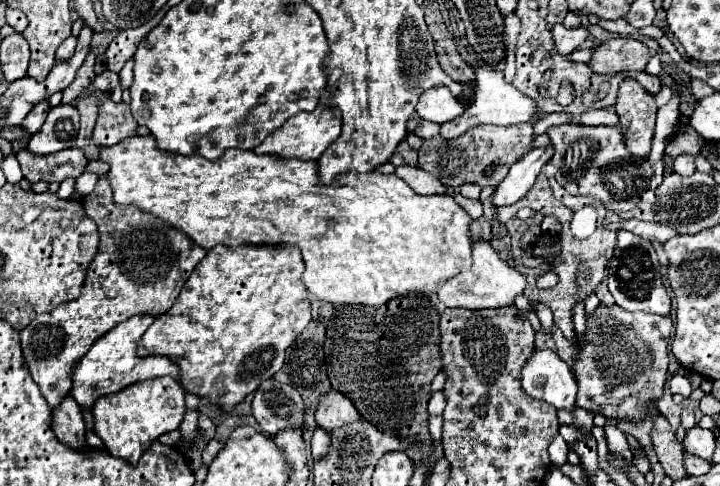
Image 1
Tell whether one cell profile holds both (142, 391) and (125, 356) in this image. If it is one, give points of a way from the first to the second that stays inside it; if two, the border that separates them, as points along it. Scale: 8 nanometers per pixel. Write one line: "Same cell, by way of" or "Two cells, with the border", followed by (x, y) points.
Two cells, with the border (92, 411), (95, 402), (99, 398), (119, 393), (127, 386), (132, 386), (137, 382), (144, 382), (153, 378), (160, 378), (161, 376), (178, 379)

